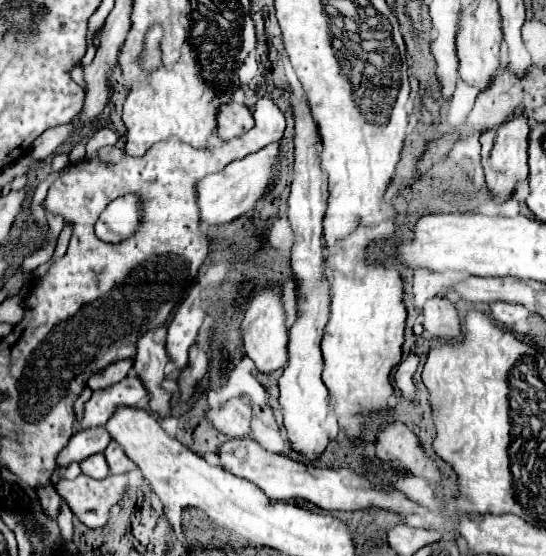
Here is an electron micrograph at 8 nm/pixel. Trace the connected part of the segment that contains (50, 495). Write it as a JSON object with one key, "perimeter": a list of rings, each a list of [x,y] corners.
{"perimeter":[[[48,483],[48,485],[40,485],[38,487],[38,497],[42,501],[42,507],[46,507],[46,511],[56,519],[58,511],[60,511],[60,495],[56,493],[54,485]]]}

